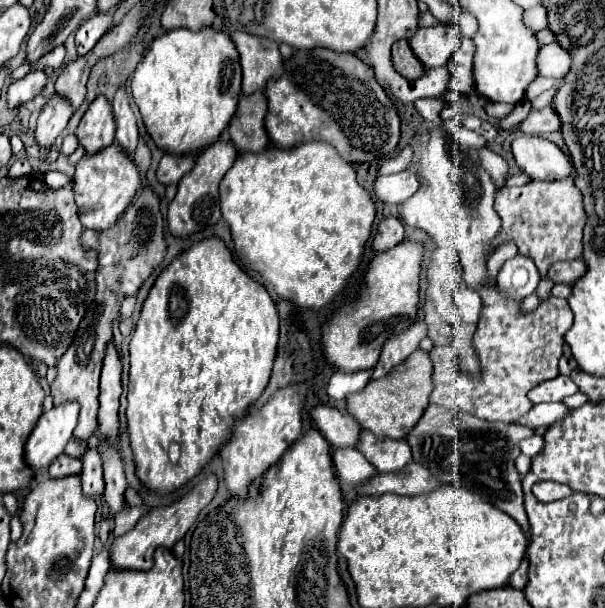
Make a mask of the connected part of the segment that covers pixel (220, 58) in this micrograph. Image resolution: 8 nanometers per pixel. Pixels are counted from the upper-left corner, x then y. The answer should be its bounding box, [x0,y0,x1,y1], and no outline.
[132,25,242,153]

